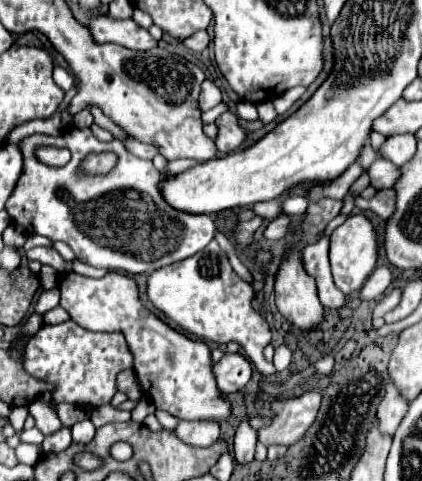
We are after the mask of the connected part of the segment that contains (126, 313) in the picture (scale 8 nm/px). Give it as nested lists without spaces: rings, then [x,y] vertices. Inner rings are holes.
[[[71,272],[63,276],[59,290],[59,306],[81,328],[93,332],[121,332],[125,336],[133,354],[133,370],[139,386],[151,398],[155,408],[181,420],[225,422],[231,416],[231,402],[221,396],[213,376],[209,346],[205,342],[185,338],[151,314],[141,304],[137,286],[131,278],[119,272],[109,272],[103,278],[87,278]]]

